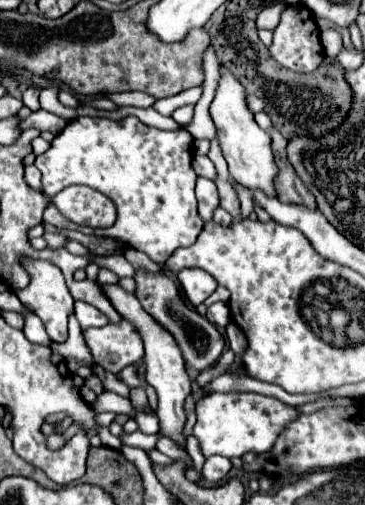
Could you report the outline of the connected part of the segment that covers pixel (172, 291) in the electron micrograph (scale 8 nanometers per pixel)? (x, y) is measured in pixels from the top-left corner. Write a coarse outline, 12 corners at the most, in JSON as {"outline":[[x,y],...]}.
{"outline":[[136,269],[136,297],[204,371],[224,335],[182,299],[166,273]]}

